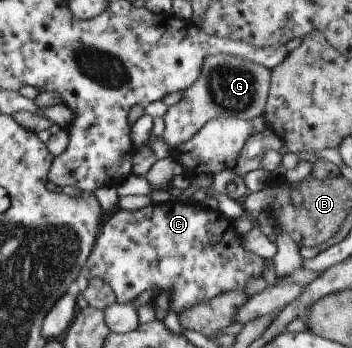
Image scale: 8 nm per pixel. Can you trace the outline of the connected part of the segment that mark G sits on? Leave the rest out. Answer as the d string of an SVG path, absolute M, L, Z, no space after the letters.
M211 55L196 82L184 90L180 101L168 107L163 116L165 130L161 137L168 142L175 155L181 145L217 117L235 117L248 121L261 116L265 118L271 95L272 70L269 67L242 56Z

